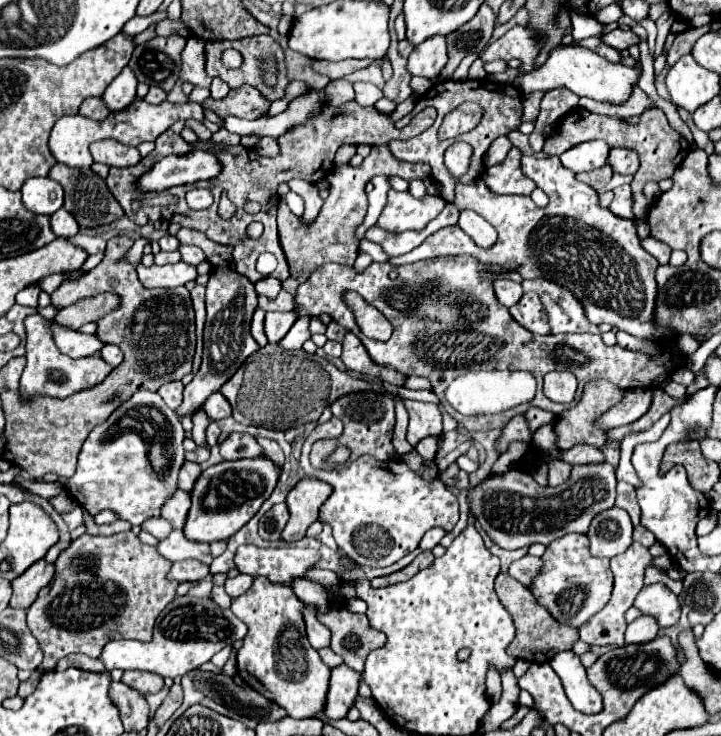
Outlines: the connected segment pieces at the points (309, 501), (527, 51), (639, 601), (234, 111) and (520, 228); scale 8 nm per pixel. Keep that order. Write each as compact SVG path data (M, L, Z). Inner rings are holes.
M313 477L301 479L301 483L297 483L287 495L287 507L289 507L291 519L285 525L281 539L285 543L293 543L305 537L307 527L313 521L317 521L319 507L323 501L327 501L329 495L331 495L331 485Z
M513 27L509 29L503 37L493 41L491 45L485 47L481 53L481 61L511 61L511 59L521 59L521 67L525 71L531 71L531 63L539 51L539 43L535 41L535 33L531 33L527 27Z
M663 583L643 587L633 605L645 615L653 615L659 621L659 627L677 623L681 615L681 603L677 595L673 595L673 591Z
M239 87L239 91L229 91L223 99L205 99L203 109L213 109L219 117L241 117L241 119L257 119L267 115L271 101L259 95L253 87Z
M523 157L523 173L537 183L549 197L547 207L535 207L531 197L499 197L493 195L483 179L475 179L469 185L457 183L457 205L481 213L499 233L493 247L479 247L459 227L443 227L429 235L413 251L391 257L393 267L415 263L421 259L443 255L471 255L483 265L497 265L507 271L517 271L523 279L549 279L569 289L585 309L585 317L599 325L611 323L619 331L633 337L661 335L653 325L655 309L655 263L653 255L647 255L639 245L637 219L623 219L613 215L607 207L599 205L599 195L585 183L575 179L575 173L561 165L559 157Z

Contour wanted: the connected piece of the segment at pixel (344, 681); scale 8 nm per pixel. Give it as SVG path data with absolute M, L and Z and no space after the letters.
M339 665L331 669L329 689L327 689L327 705L323 709L323 717L327 719L343 719L349 707L355 701L359 687L359 673L347 665Z

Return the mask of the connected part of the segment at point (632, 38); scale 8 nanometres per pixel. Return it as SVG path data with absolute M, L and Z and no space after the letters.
M615 29L615 31L603 33L603 35L601 35L601 41L607 43L609 47L613 47L613 49L619 49L619 51L629 49L633 43L639 43L639 39L637 39L635 33L623 31L623 29Z

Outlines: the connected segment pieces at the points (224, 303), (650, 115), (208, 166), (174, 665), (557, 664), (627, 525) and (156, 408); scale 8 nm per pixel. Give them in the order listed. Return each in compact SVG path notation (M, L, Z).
M181 229L177 233L177 239L183 245L201 247L203 253L207 255L207 261L211 263L211 275L209 275L207 299L205 299L205 303L207 303L207 323L205 323L205 335L203 335L205 337L203 363L201 363L199 373L193 377L193 381L189 385L185 385L183 403L175 411L179 417L183 417L183 415L191 415L193 411L197 411L211 393L221 389L221 385L227 379L231 379L231 375L243 365L243 361L249 355L253 355L259 349L259 345L255 343L255 339L249 333L251 315L257 307L257 293L253 289L253 283L245 275L237 273L235 259L231 255L231 247L215 243L209 237L205 237L203 233L193 231L193 229Z
M575 107L571 109L567 115L563 115L557 125L555 125L555 135L547 137L543 153L545 155L561 155L563 151L567 151L569 147L575 147L583 141L591 141L591 139L601 139L605 141L609 147L627 147L633 149L639 155L641 167L635 173L635 179L631 183L633 189L633 213L635 217L645 217L647 209L649 209L649 201L643 197L643 187L649 181L661 181L667 179L679 165L681 161L687 157L689 153L689 143L671 129L665 113L661 109L645 109L641 115L639 123L627 123L619 117L609 117L609 115L597 115L597 113L589 113L583 107Z
M191 151L189 155L169 155L161 159L151 171L137 179L135 189L139 193L159 193L175 185L195 183L199 179L213 179L219 173L219 161L213 153Z
M191 595L175 597L157 617L153 639L149 643L143 641L111 641L101 651L101 661L107 667L107 671L113 669L143 669L157 673L161 677L177 677L185 675L197 667L201 667L205 661L209 661L219 649L225 645L231 645L237 639L243 639L247 633L247 627L243 621L239 621L231 611L223 611L215 601L211 599L199 599Z
M563 651L553 657L551 667L561 677L565 693L575 709L579 709L583 713L601 711L601 707L603 707L601 695L595 687L591 687L587 675L585 675L585 667L579 661L579 655L575 655L573 651Z
M611 507L595 515L589 527L589 541L591 541L591 555L595 557L615 557L629 549L631 545L633 525L627 511L619 507Z
M139 391L89 433L79 453L77 471L63 487L91 515L113 509L131 525L141 525L147 517L159 515L161 505L177 487L177 473L185 461L183 439L181 421L163 399L153 391Z

